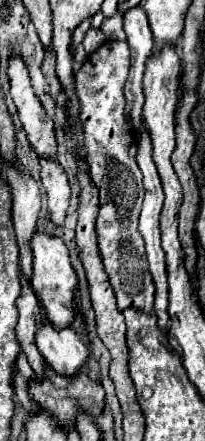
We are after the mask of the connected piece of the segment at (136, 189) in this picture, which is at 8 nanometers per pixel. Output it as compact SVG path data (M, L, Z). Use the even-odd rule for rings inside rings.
M106 40L94 54L90 54L84 66L76 72L76 92L80 96L80 122L84 122L86 164L90 178L100 192L100 210L96 218L98 248L114 290L118 308L140 308L144 312L154 310L154 282L148 270L144 238L138 230L140 204L144 200L142 172L136 164L138 140L132 136L124 120L124 84L130 68L130 48L126 42Z

